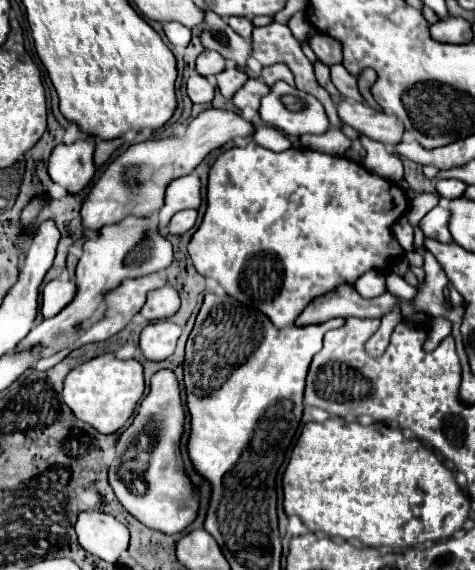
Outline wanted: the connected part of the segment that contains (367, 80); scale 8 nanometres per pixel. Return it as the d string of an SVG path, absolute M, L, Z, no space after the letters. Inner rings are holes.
M368 68L368 70L364 70L362 76L358 78L358 88L360 88L360 92L362 92L364 102L366 102L370 108L374 108L374 110L382 110L382 108L378 108L376 100L374 100L372 94L370 94L370 86L374 84L374 80L376 80L376 74L374 74L374 70Z

